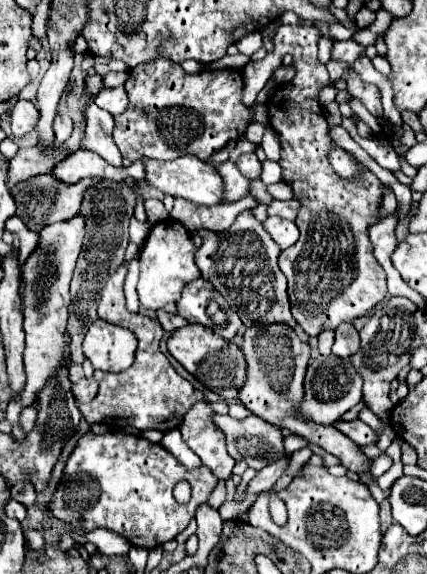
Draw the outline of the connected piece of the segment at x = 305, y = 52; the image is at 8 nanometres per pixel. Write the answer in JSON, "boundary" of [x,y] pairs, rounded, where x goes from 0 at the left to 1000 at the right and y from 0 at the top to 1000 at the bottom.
{"boundary":[[[656,44],[642,61],[642,89],[674,89],[689,106],[693,134],[679,145],[651,148],[651,155],[632,166],[623,176],[628,197],[632,197],[632,218],[656,235],[656,291],[660,291],[660,312],[670,322],[679,322],[689,347],[703,354],[703,368],[693,378],[693,392],[703,399],[703,416],[656,441],[656,472],[674,486],[674,517],[684,531],[684,549],[698,559],[698,566],[726,584],[745,587],[759,573],[787,573],[806,559],[829,559],[848,549],[857,549],[876,531],[885,531],[909,503],[904,503],[904,476],[881,458],[881,448],[871,444],[871,423],[862,416],[862,395],[890,382],[890,357],[895,357],[895,336],[899,322],[862,298],[852,312],[796,312],[778,298],[778,287],[768,284],[768,263],[782,253],[773,242],[773,218],[759,204],[759,190],[745,176],[745,162],[763,148],[782,148],[768,134],[763,113],[745,106],[745,71],[754,57],[735,44]]]}

